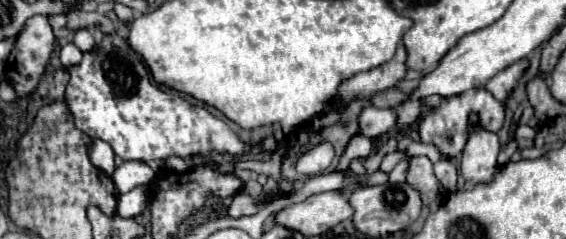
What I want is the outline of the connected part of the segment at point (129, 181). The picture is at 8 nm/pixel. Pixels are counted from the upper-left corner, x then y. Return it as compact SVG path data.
M124 161L114 173L112 179L120 193L128 193L140 185L148 185L154 179L154 171L144 165L144 161Z

